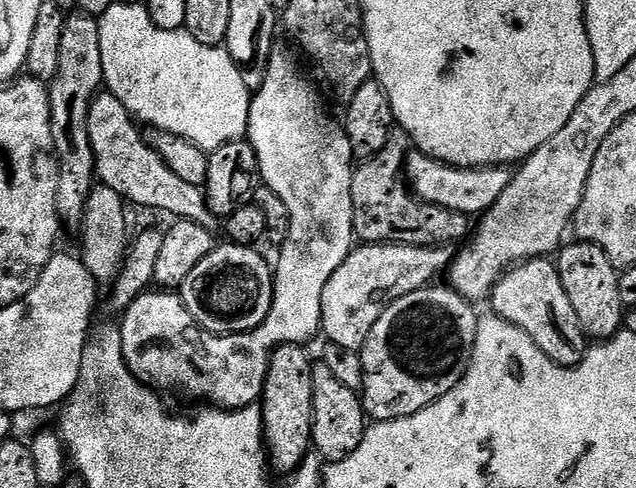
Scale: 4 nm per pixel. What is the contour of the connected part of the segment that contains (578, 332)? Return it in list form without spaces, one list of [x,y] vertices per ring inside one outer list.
[[[529,258],[510,267],[494,286],[494,293],[488,299],[493,313],[516,324],[559,367],[574,367],[582,362],[588,349],[588,339],[580,327],[580,320],[569,303],[564,284],[560,281],[557,265],[549,258]]]

